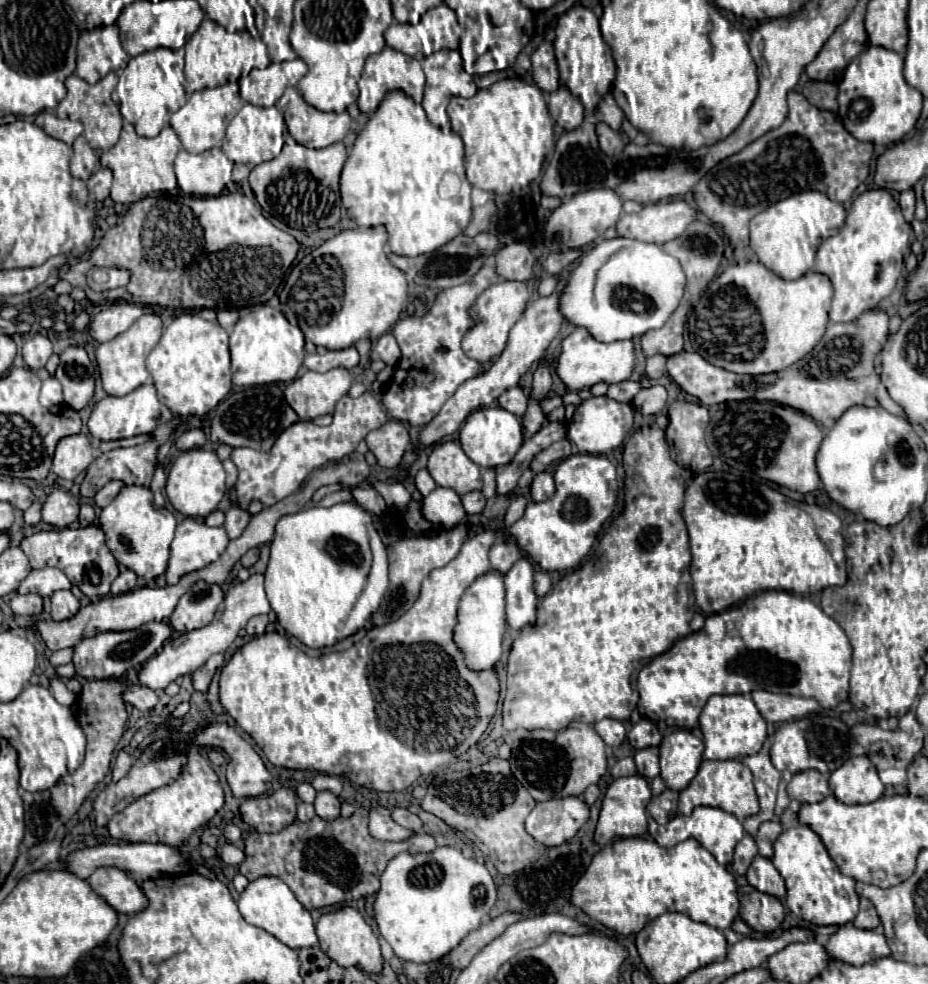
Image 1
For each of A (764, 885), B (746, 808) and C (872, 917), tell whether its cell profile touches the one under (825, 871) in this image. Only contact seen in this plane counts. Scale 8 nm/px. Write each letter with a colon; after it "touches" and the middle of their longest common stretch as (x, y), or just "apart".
A: touches (781, 877)
B: apart
C: touches (858, 909)

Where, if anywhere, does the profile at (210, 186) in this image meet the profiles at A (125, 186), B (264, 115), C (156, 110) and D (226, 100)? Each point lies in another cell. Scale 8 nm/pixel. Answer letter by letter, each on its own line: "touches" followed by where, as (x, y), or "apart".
A: touches (173, 167)
B: touches (224, 152)
C: apart
D: touches (204, 150)

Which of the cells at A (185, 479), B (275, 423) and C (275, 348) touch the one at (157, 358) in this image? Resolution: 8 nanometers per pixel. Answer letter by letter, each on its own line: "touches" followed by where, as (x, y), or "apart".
A: apart
B: touches (219, 402)
C: touches (228, 342)

